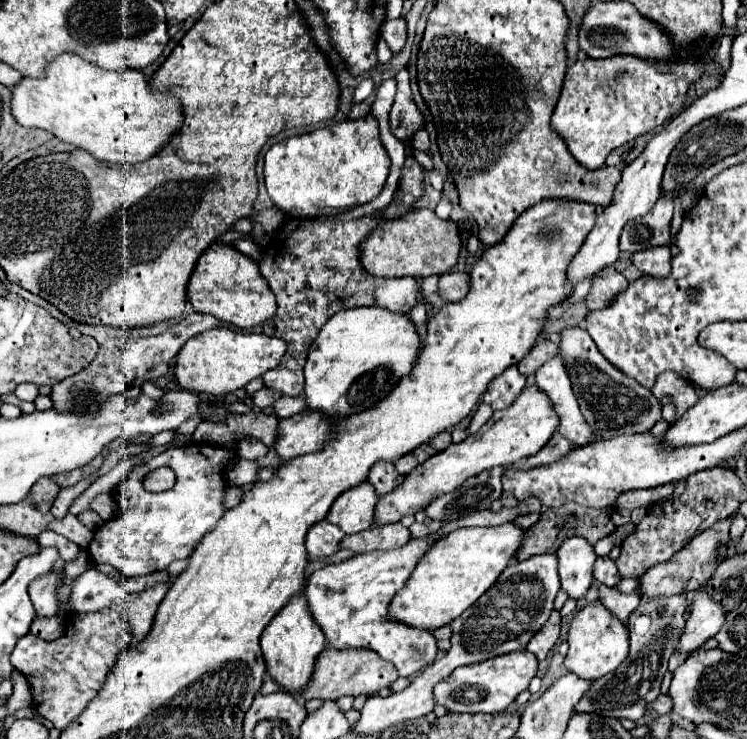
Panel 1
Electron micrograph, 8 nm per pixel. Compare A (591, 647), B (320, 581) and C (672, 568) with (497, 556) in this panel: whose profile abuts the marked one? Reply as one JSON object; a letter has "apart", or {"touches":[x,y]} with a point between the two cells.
{"A":"apart","B":{"touches":[404,586]},"C":"apart"}

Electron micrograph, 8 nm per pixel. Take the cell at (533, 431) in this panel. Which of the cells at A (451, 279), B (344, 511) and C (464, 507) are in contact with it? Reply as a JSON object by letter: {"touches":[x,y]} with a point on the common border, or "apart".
{"A":"apart","B":{"touches":[374,512]},"C":{"touches":[461,484]}}

